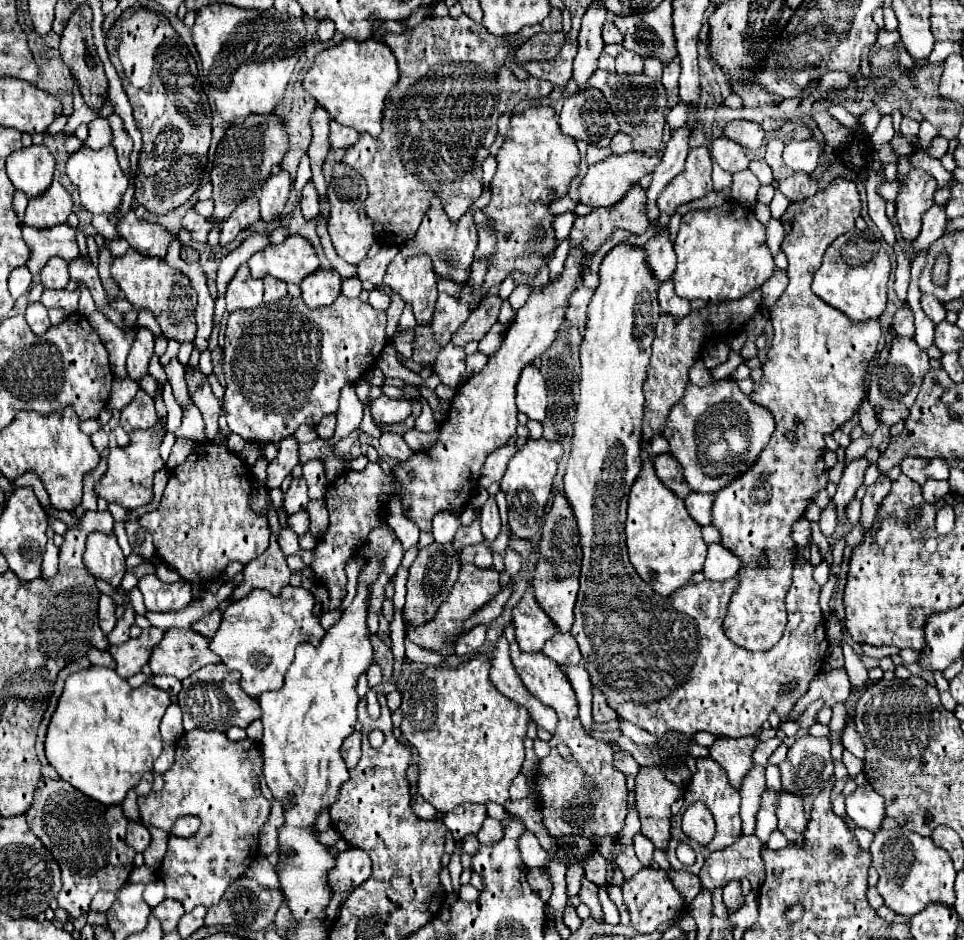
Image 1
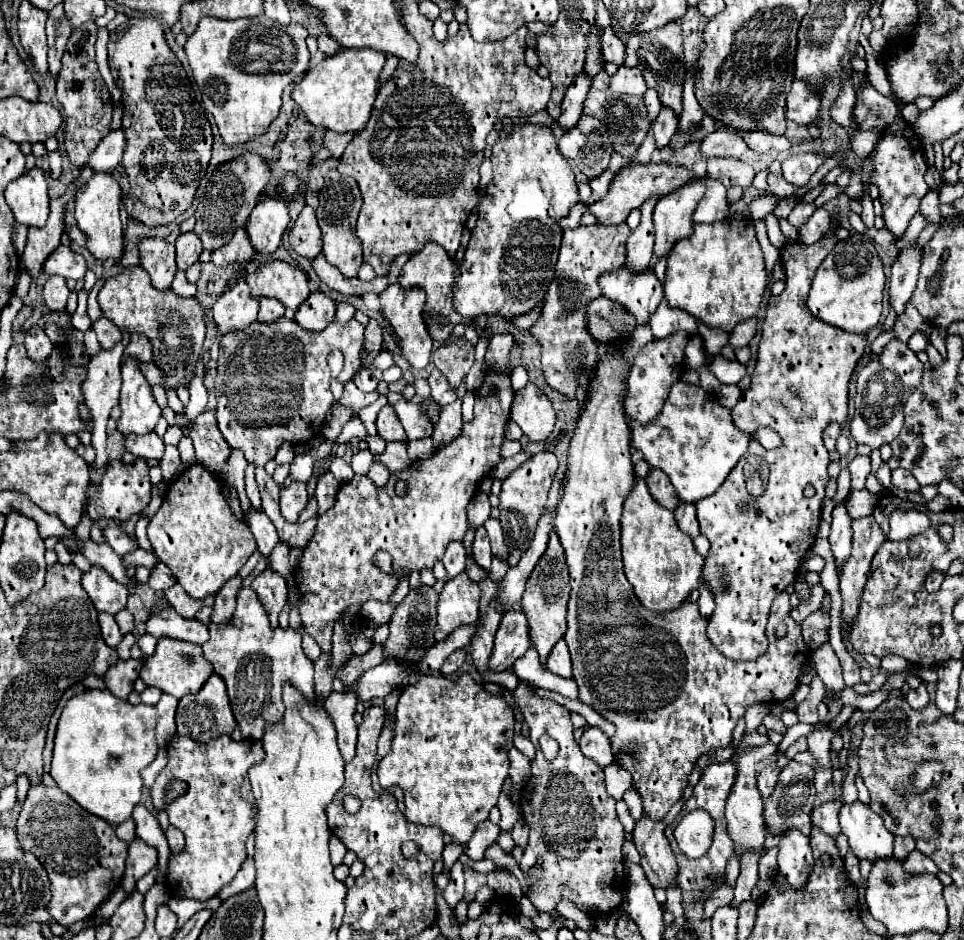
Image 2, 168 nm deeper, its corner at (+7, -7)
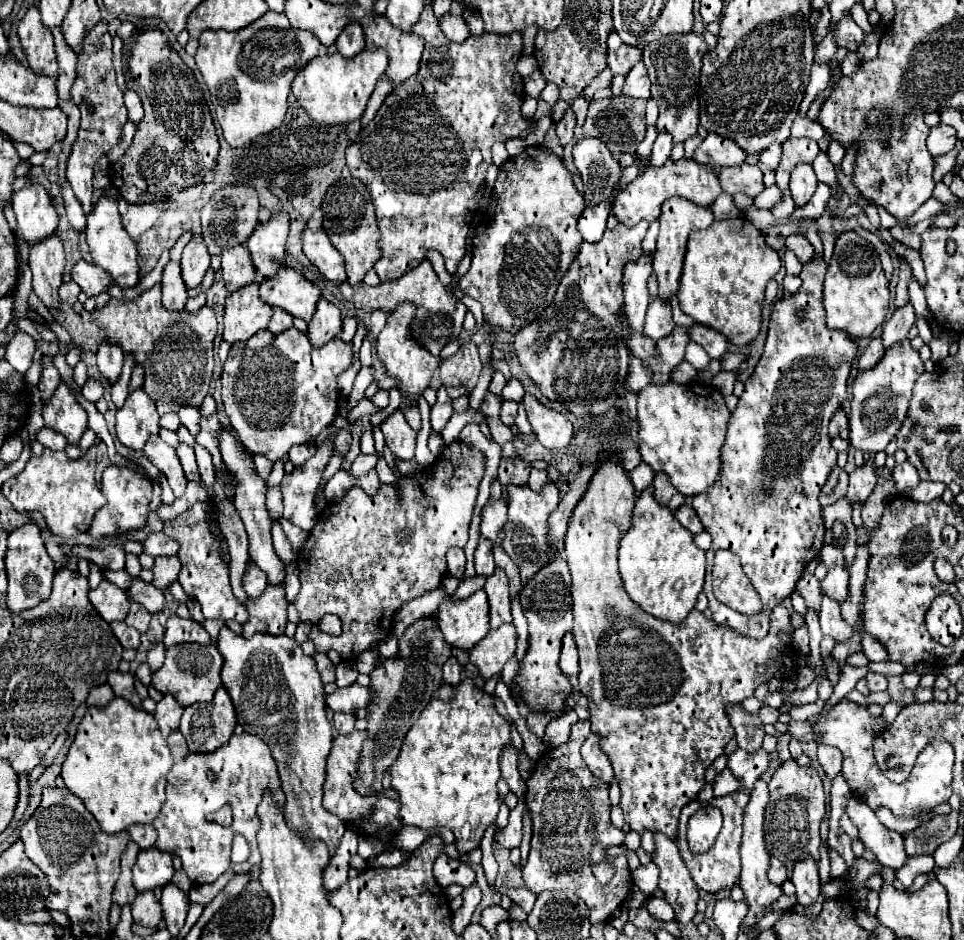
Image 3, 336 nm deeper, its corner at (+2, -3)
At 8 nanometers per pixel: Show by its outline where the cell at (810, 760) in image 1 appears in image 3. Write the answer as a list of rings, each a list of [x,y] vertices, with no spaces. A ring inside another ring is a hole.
[[[793,759],[785,761],[769,781],[769,803],[765,807],[765,845],[771,857],[777,857],[783,865],[811,857],[819,863],[819,823],[825,815],[825,793],[821,777],[813,767],[799,767]]]

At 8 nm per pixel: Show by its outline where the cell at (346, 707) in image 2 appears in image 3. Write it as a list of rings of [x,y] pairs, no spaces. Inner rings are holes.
[[[335,713],[333,717],[333,725],[341,735],[347,735],[355,729],[355,715],[347,715],[347,713]]]

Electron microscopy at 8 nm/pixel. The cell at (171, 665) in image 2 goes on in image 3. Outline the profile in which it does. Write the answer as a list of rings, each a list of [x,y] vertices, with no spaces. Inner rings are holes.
[[[197,643],[175,645],[175,647],[167,649],[163,667],[153,675],[153,687],[163,695],[167,695],[167,693],[173,695],[183,709],[193,703],[209,703],[213,699],[215,691],[223,685],[221,667],[223,667],[223,657],[213,643],[209,643],[209,645],[197,645]]]

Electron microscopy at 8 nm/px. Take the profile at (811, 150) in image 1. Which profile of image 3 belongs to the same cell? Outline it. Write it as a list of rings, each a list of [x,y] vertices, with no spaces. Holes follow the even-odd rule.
[[[801,163],[799,167],[795,167],[795,171],[791,173],[789,189],[791,189],[791,195],[793,195],[797,207],[807,205],[809,199],[811,199],[811,195],[817,189],[817,177],[815,177],[813,167],[805,165],[805,163]]]

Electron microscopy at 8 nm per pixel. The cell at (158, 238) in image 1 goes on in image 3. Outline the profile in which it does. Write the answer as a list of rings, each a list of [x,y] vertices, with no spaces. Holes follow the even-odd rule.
[[[173,261],[167,263],[161,287],[163,287],[163,305],[165,305],[165,309],[183,311],[185,303],[187,303],[187,289],[185,289],[185,283],[181,279],[179,263],[173,263]]]

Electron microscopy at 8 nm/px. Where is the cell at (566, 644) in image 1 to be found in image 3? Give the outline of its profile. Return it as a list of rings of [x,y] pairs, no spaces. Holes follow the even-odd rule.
[[[567,633],[563,637],[563,649],[561,649],[561,659],[559,667],[565,675],[575,677],[579,673],[579,663],[577,663],[577,645],[573,641],[573,633]]]

